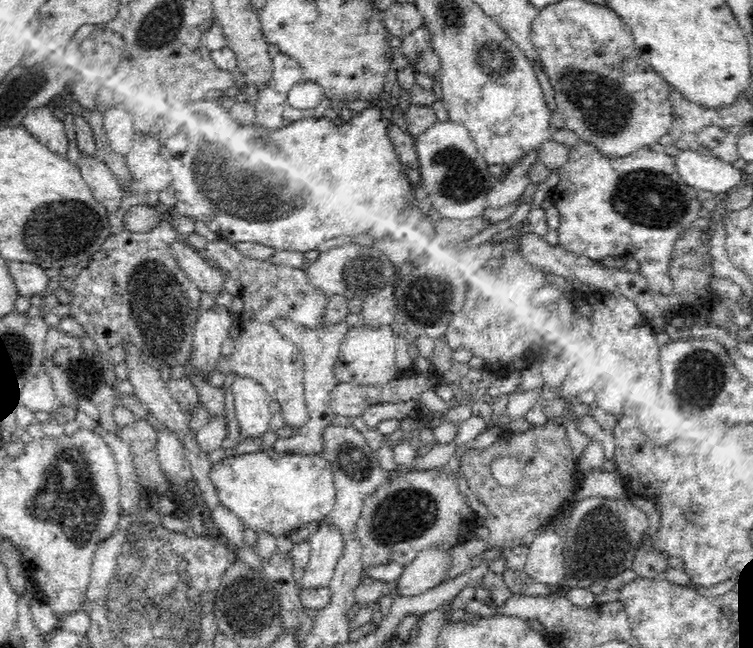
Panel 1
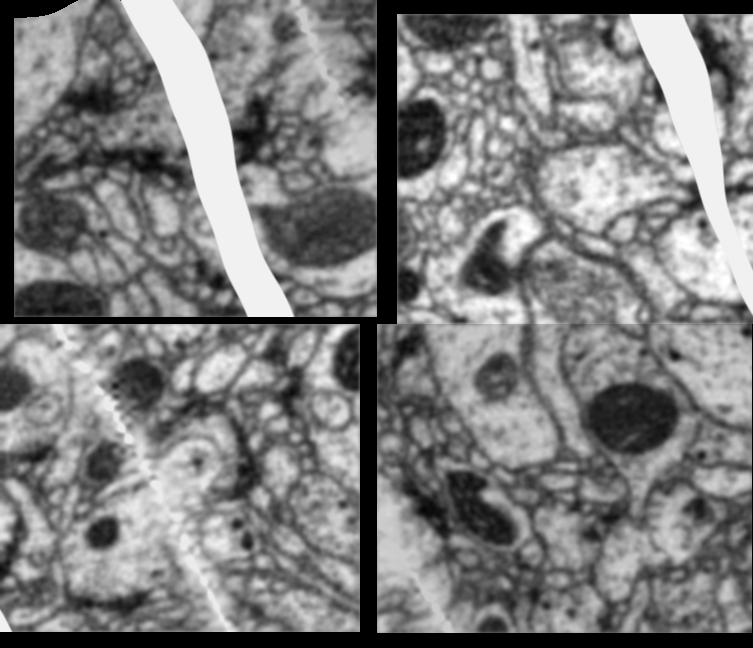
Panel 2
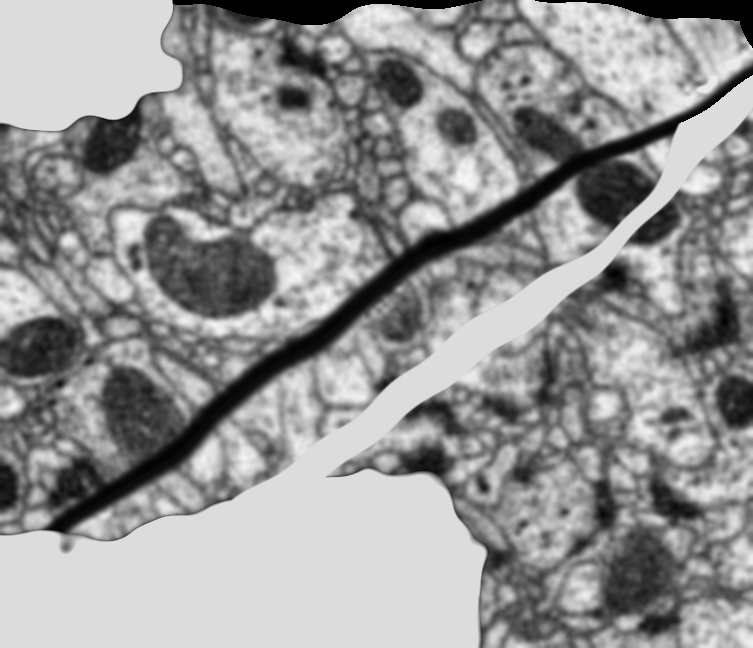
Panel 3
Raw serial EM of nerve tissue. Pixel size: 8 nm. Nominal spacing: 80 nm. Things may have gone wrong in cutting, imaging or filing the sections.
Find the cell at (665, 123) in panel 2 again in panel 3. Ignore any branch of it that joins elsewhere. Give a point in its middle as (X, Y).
(244, 461)

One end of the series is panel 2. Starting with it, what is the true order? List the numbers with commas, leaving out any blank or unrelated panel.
2, 1, 3

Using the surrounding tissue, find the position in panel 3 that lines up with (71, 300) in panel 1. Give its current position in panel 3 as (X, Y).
(51, 415)

